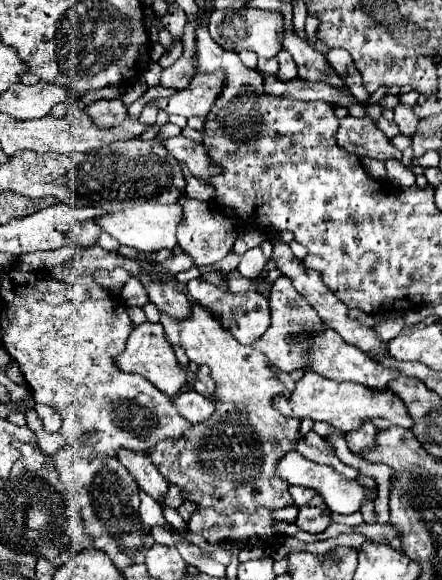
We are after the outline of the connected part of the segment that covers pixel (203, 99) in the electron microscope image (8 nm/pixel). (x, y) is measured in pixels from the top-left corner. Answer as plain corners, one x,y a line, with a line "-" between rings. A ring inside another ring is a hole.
214,70
214,72
196,72
192,82
184,88
184,90
178,90
174,96
170,98
158,98
154,100
152,104
158,104
160,110
168,112
168,114
180,114
184,118
190,118
190,116
206,116
212,108
212,104
216,102
216,98
220,96
224,88
224,70

